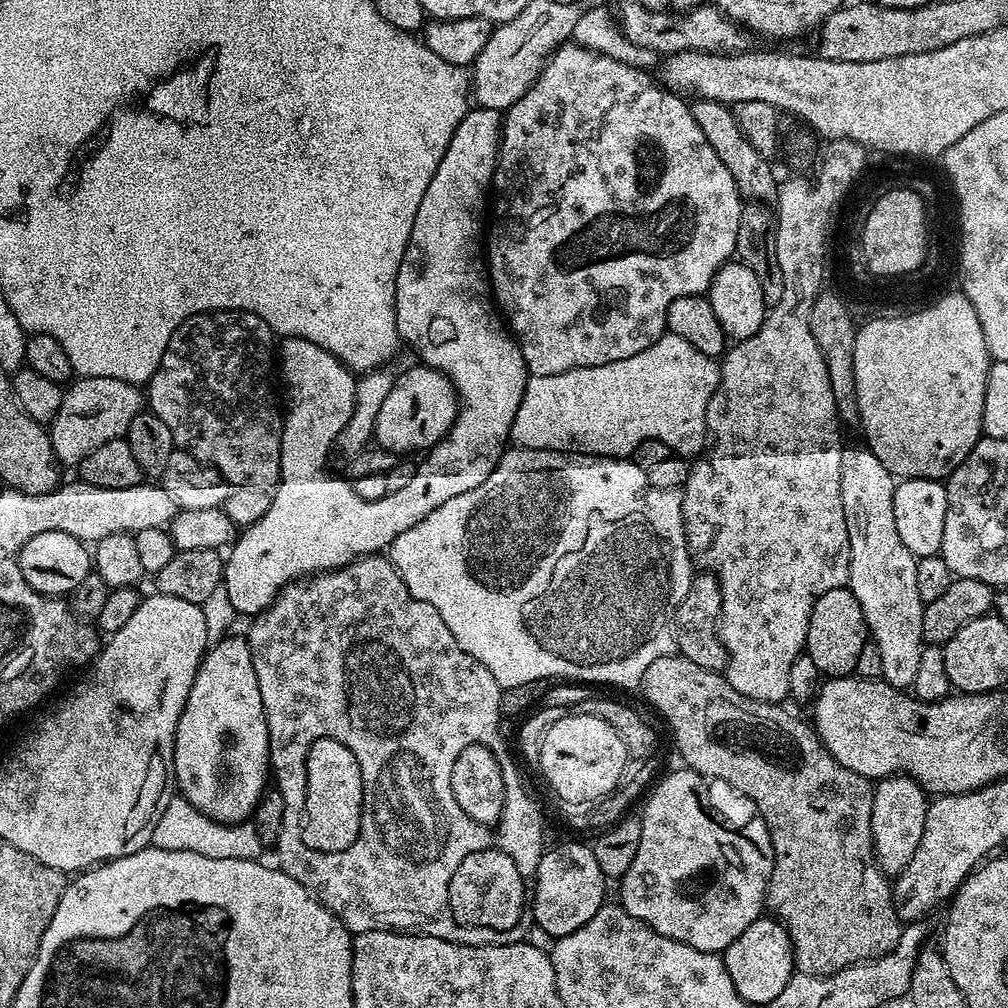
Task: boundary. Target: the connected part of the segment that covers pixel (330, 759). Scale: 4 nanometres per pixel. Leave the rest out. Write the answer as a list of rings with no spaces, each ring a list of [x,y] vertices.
[[[316,739],[305,764],[305,822],[303,841],[315,852],[334,853],[348,849],[361,830],[364,809],[364,775],[360,758],[336,739]]]

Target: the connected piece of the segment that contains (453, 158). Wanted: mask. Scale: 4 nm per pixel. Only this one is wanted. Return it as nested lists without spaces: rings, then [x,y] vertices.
[[[479,106],[469,107],[468,113],[462,118],[462,122],[458,122],[458,126],[454,130],[454,138],[450,138],[450,146],[446,146],[446,154],[442,154],[442,162],[438,162],[438,170],[434,170],[434,178],[430,178],[430,186],[426,186],[426,194],[422,194],[422,203],[418,206],[418,214],[414,214],[414,230],[410,230],[410,242],[406,246],[406,254],[402,258],[402,266],[398,266],[398,282],[396,283],[396,325],[398,326],[398,334],[407,347],[409,344],[424,359],[421,361],[427,367],[438,370],[451,380],[452,387],[456,389],[459,404],[456,420],[452,423],[452,428],[437,444],[427,449],[425,456],[428,457],[422,462],[419,461],[418,471],[414,474],[414,478],[410,478],[409,484],[402,486],[402,490],[388,491],[384,497],[376,501],[368,501],[364,497],[359,497],[355,493],[351,479],[343,480],[340,476],[327,476],[324,473],[324,467],[328,464],[328,455],[331,452],[333,454],[334,445],[337,443],[340,431],[350,422],[352,411],[355,410],[357,377],[352,369],[346,367],[338,358],[334,358],[334,354],[322,350],[322,346],[314,346],[314,342],[306,342],[302,338],[283,337],[278,344],[278,368],[279,371],[280,368],[284,371],[284,384],[288,387],[288,408],[286,404],[286,411],[283,413],[282,446],[280,447],[280,479],[271,493],[270,510],[266,510],[266,514],[262,514],[262,518],[258,518],[258,522],[247,525],[237,535],[231,547],[227,549],[226,559],[224,560],[223,583],[229,589],[273,588],[273,590],[279,590],[285,584],[303,580],[333,568],[345,568],[347,564],[352,564],[364,556],[375,556],[383,553],[392,547],[394,538],[398,538],[398,534],[406,534],[406,530],[410,530],[410,526],[418,526],[418,522],[422,522],[422,518],[426,518],[426,514],[430,514],[430,510],[438,510],[438,506],[442,506],[442,502],[450,502],[450,498],[458,498],[458,494],[472,492],[474,486],[482,486],[482,482],[486,482],[486,478],[490,478],[490,474],[496,469],[496,464],[500,461],[501,454],[509,447],[512,427],[514,426],[514,414],[518,414],[518,406],[522,402],[522,394],[528,385],[530,373],[526,362],[522,358],[522,350],[519,344],[516,343],[511,331],[506,327],[505,321],[494,303],[492,286],[488,279],[488,269],[486,267],[486,248],[482,243],[482,229],[486,224],[486,216],[484,220],[484,199],[487,196],[489,199],[490,189],[492,188],[492,175],[496,172],[496,153],[500,147],[501,123],[502,112],[500,110],[481,108]]]

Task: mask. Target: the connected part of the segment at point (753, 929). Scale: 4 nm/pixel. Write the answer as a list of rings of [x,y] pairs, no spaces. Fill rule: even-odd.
[[[761,915],[759,920],[750,922],[746,930],[723,952],[724,965],[734,982],[734,990],[749,1006],[766,1006],[782,994],[786,982],[794,975],[794,957],[788,931],[771,915]]]

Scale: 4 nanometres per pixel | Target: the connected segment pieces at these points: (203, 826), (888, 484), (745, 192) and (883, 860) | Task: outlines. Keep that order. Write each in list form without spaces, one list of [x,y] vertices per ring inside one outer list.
[[[173,795],[170,806],[166,806],[166,811],[162,813],[162,818],[158,818],[158,826],[154,826],[151,847],[162,850],[182,850],[183,852],[193,852],[202,854],[206,858],[234,858],[235,860],[256,860],[259,857],[262,841],[256,832],[255,823],[245,822],[243,824],[220,824],[217,820],[211,820],[206,814],[199,812],[195,806],[185,796]]]
[[[866,446],[860,448],[845,447],[842,454],[842,482],[840,489],[842,490],[842,510],[846,514],[846,530],[850,534],[850,574],[848,575],[847,588],[854,594],[854,598],[858,598],[858,606],[862,606],[862,614],[868,623],[868,635],[871,643],[878,646],[879,652],[882,654],[882,670],[880,676],[890,686],[901,690],[911,689],[914,678],[918,675],[918,662],[922,662],[922,650],[926,647],[924,643],[924,635],[922,634],[922,614],[924,613],[925,604],[922,598],[918,598],[918,570],[916,569],[917,557],[910,554],[910,550],[906,550],[902,538],[898,535],[894,523],[894,490],[898,483],[897,477],[890,474],[890,470],[886,470],[886,466],[882,466],[882,462],[878,462],[878,458]]]
[[[699,98],[693,99],[690,107],[694,114],[694,122],[698,122],[702,134],[706,134],[706,142],[710,142],[710,146],[714,146],[718,158],[722,158],[722,166],[726,166],[726,170],[730,170],[741,197],[748,202],[775,201],[778,179],[776,180],[775,174],[772,173],[770,166],[772,164],[758,150],[754,150],[754,146],[747,141],[747,137],[735,120],[733,109],[722,102]]]
[[[907,774],[885,776],[875,785],[872,793],[872,848],[876,852],[876,864],[885,876],[895,878],[910,862],[918,842],[922,842],[922,826],[926,826],[926,810],[930,803],[929,793],[918,781]]]

